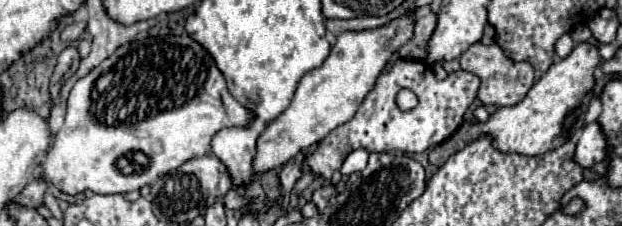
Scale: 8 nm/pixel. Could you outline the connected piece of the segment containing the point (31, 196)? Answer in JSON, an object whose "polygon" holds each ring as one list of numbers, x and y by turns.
{"polygon":[[35,178,31,184,27,184,21,194,17,196,17,202,23,206,31,206,31,208,39,208,43,206,43,194,47,190,47,182]]}

